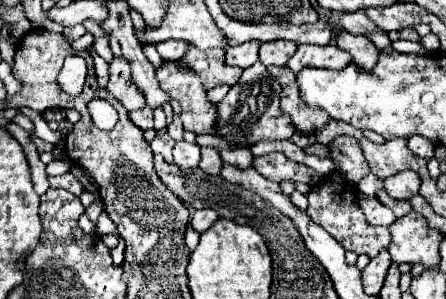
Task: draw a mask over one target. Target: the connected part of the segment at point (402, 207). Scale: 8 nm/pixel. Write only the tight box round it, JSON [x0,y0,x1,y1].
[377,190,411,218]

